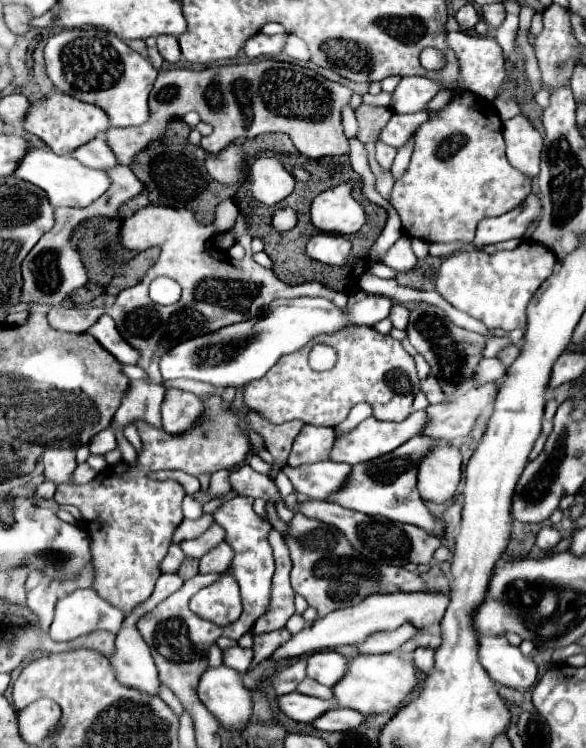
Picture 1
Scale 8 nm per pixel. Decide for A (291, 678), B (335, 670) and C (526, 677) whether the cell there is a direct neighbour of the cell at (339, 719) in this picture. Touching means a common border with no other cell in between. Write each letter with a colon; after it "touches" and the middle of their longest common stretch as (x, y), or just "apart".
A: apart
B: apart
C: apart

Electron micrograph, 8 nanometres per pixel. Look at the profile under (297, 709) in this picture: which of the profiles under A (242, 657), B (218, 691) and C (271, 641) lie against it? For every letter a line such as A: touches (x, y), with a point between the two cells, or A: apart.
A: apart
B: apart
C: apart

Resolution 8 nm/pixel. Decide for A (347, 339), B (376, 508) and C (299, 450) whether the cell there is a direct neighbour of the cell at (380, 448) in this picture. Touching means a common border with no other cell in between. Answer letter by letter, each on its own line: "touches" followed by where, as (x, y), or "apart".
A: touches (391, 421)
B: touches (388, 452)
C: touches (331, 449)

